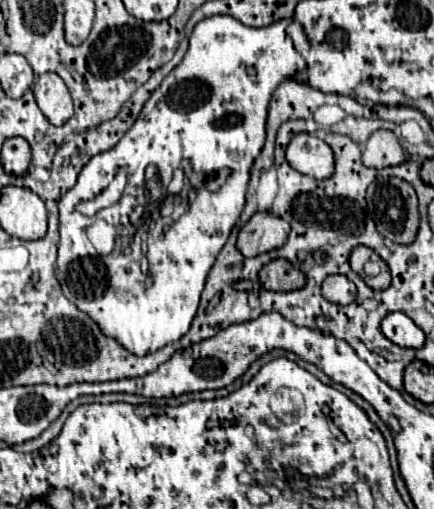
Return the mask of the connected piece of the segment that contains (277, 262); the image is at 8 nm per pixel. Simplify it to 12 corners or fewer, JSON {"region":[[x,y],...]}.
{"region":[[288,259],[260,269],[260,283],[272,291],[294,291],[306,275]]}

